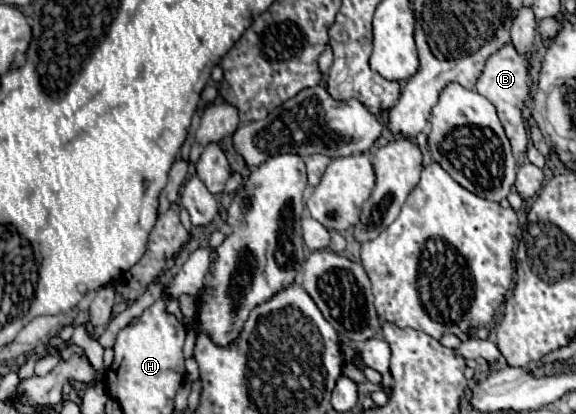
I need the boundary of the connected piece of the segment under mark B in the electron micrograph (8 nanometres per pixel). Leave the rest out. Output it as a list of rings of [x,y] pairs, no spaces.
[[[506,44],[504,48],[500,48],[496,54],[492,54],[484,66],[482,76],[478,78],[476,90],[488,98],[496,112],[498,118],[504,126],[504,132],[512,144],[512,152],[516,158],[520,158],[522,154],[526,154],[526,144],[528,144],[528,130],[524,126],[524,118],[522,118],[522,108],[526,106],[526,102],[530,100],[530,92],[532,92],[532,80],[528,76],[528,54],[520,56],[512,44]]]

